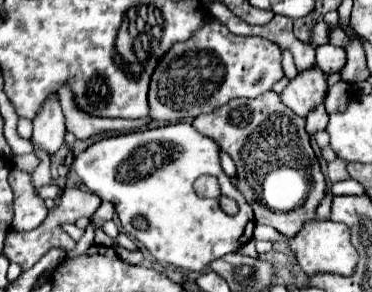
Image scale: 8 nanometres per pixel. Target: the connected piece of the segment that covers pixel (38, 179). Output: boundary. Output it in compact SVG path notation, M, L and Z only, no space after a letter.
M33 147L33 151L35 151L35 155L39 157L39 165L37 165L37 169L33 171L33 185L35 185L35 187L41 187L41 185L51 183L49 155L47 155L47 151L43 151L43 149L39 149L39 147Z

